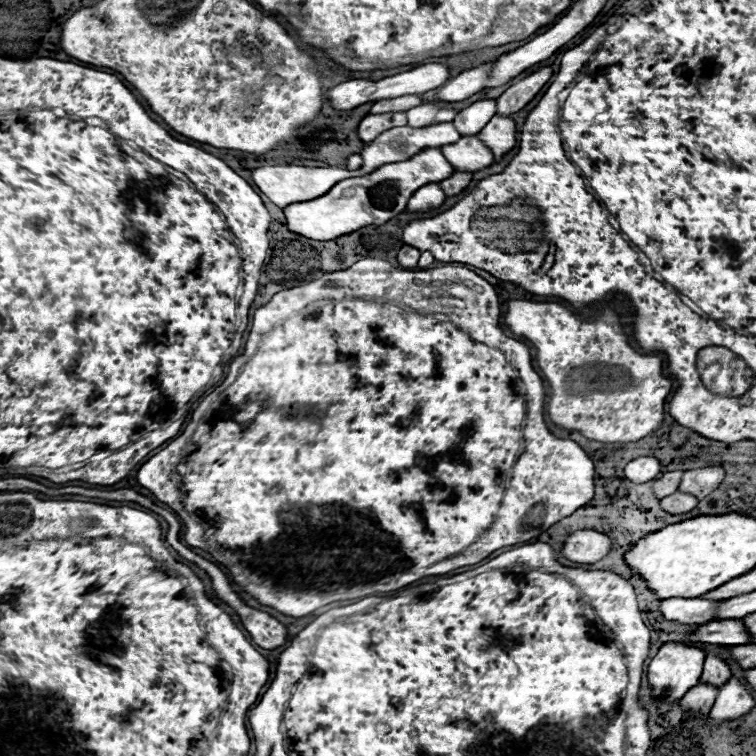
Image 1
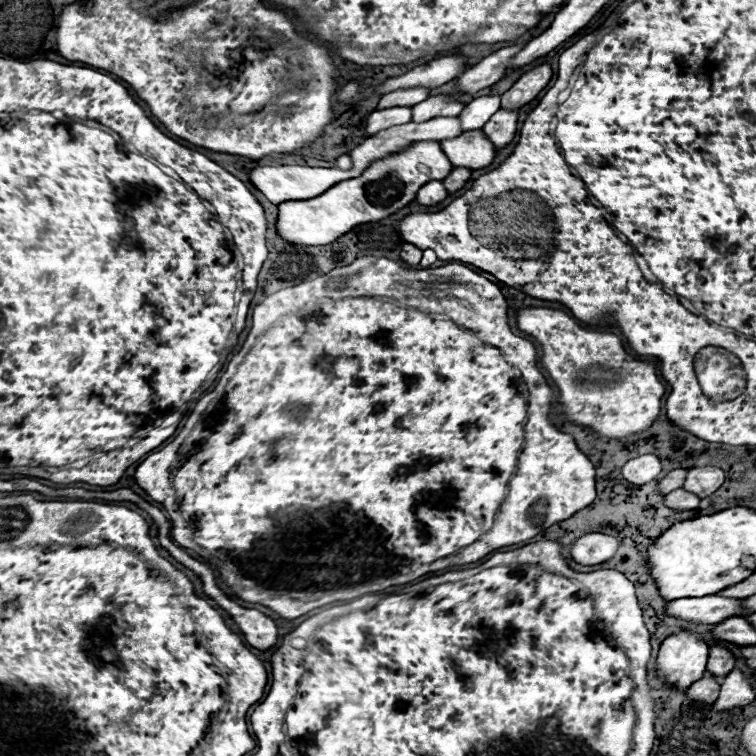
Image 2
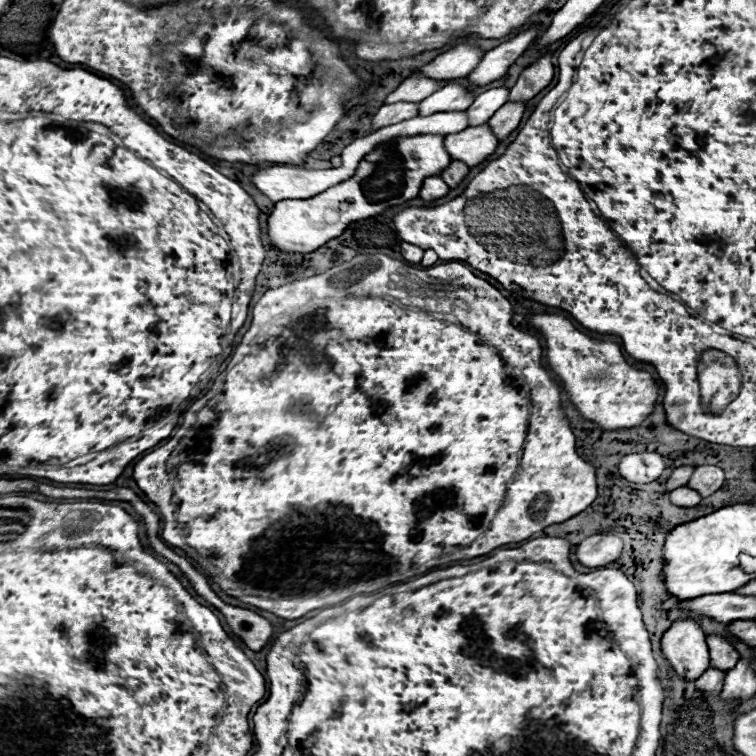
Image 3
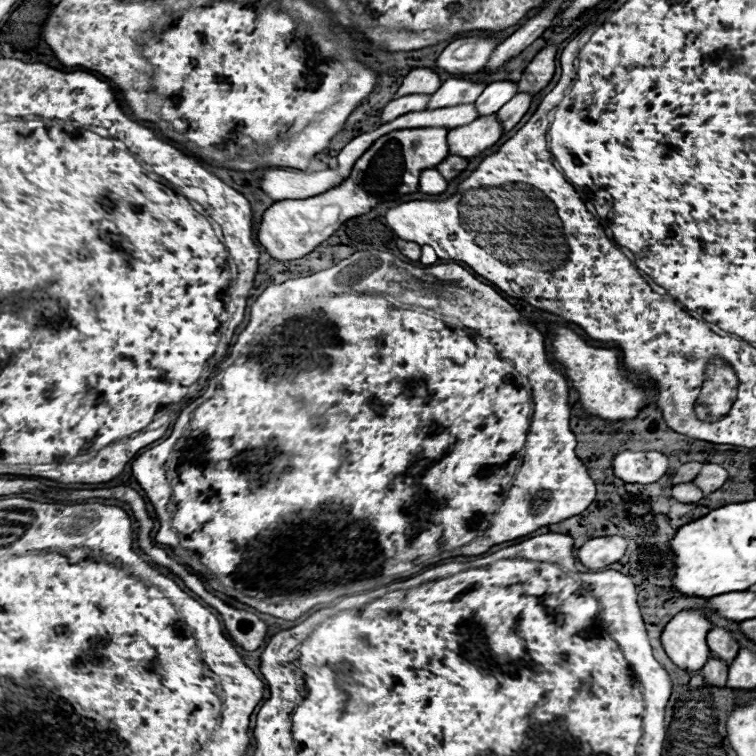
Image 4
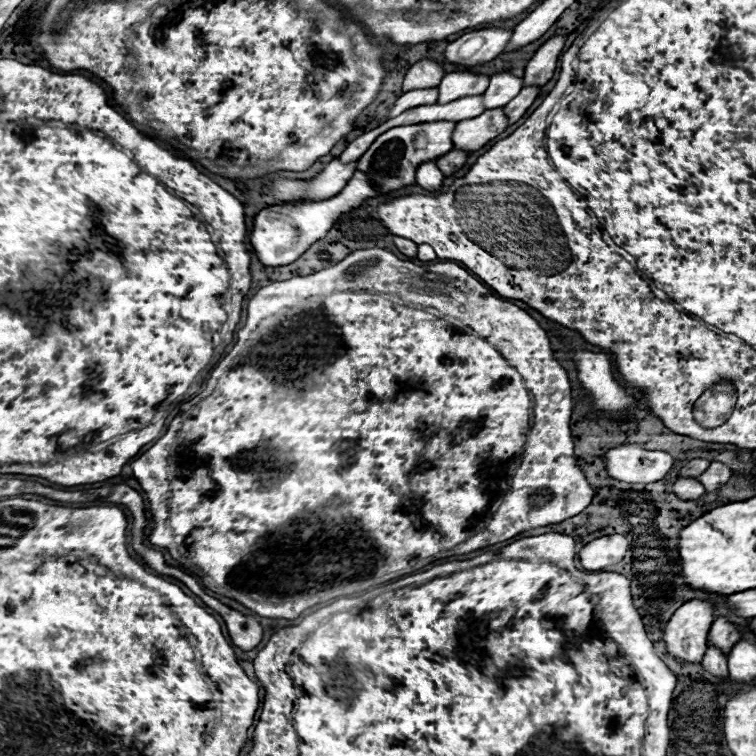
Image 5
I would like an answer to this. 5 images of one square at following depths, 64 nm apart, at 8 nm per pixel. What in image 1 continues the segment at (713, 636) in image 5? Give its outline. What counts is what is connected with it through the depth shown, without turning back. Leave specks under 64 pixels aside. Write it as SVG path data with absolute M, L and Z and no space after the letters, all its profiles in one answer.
M714 654L706 656L704 672L702 672L700 682L708 682L708 684L720 688L720 686L724 686L724 682L728 682L728 678L730 678L730 668L726 666L726 662L720 660L720 658L714 656Z

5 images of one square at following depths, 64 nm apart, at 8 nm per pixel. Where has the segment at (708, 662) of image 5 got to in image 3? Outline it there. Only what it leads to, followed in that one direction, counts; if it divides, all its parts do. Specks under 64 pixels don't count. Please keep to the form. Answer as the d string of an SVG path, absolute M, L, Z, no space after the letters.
M708 668L698 680L696 680L696 690L704 692L706 696L718 696L722 690L724 682L724 672L716 668Z

